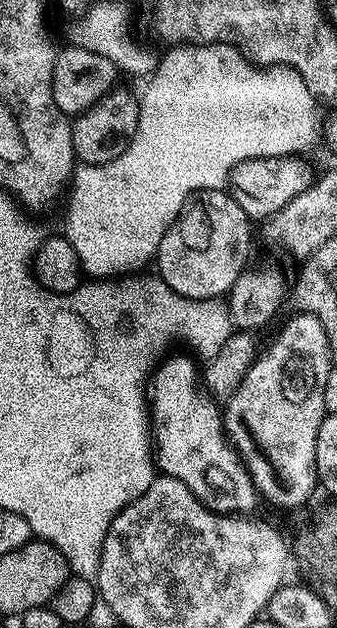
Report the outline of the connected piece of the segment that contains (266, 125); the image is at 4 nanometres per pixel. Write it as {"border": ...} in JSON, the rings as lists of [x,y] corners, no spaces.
{"border":[[[184,44],[182,46],[171,47],[166,50],[167,54],[160,56],[158,58],[158,65],[150,76],[146,78],[143,93],[139,97],[139,118],[137,119],[137,131],[133,135],[133,139],[129,143],[129,147],[125,147],[125,151],[121,151],[121,155],[117,155],[117,159],[113,159],[109,163],[104,165],[83,165],[81,171],[76,172],[71,178],[71,183],[69,186],[69,197],[71,193],[71,203],[67,207],[67,230],[65,230],[65,236],[67,242],[73,247],[73,251],[77,251],[79,256],[79,263],[82,272],[86,274],[88,278],[91,279],[115,279],[118,278],[118,273],[131,273],[134,269],[139,269],[142,267],[146,261],[154,262],[156,260],[159,248],[161,247],[161,239],[165,239],[167,234],[167,228],[173,224],[179,218],[180,213],[183,211],[183,206],[187,204],[188,201],[192,200],[196,195],[201,193],[206,193],[209,189],[223,189],[224,186],[228,184],[231,180],[231,172],[233,171],[235,165],[245,161],[247,159],[257,159],[258,157],[285,157],[296,152],[295,148],[298,145],[305,145],[314,141],[315,136],[320,136],[321,133],[321,117],[319,121],[319,108],[321,108],[320,102],[315,98],[314,95],[309,91],[309,87],[305,87],[305,79],[301,79],[301,75],[293,68],[288,65],[268,65],[266,67],[260,68],[260,66],[247,60],[244,54],[240,53],[239,50],[235,49],[231,45],[189,45]]]}

